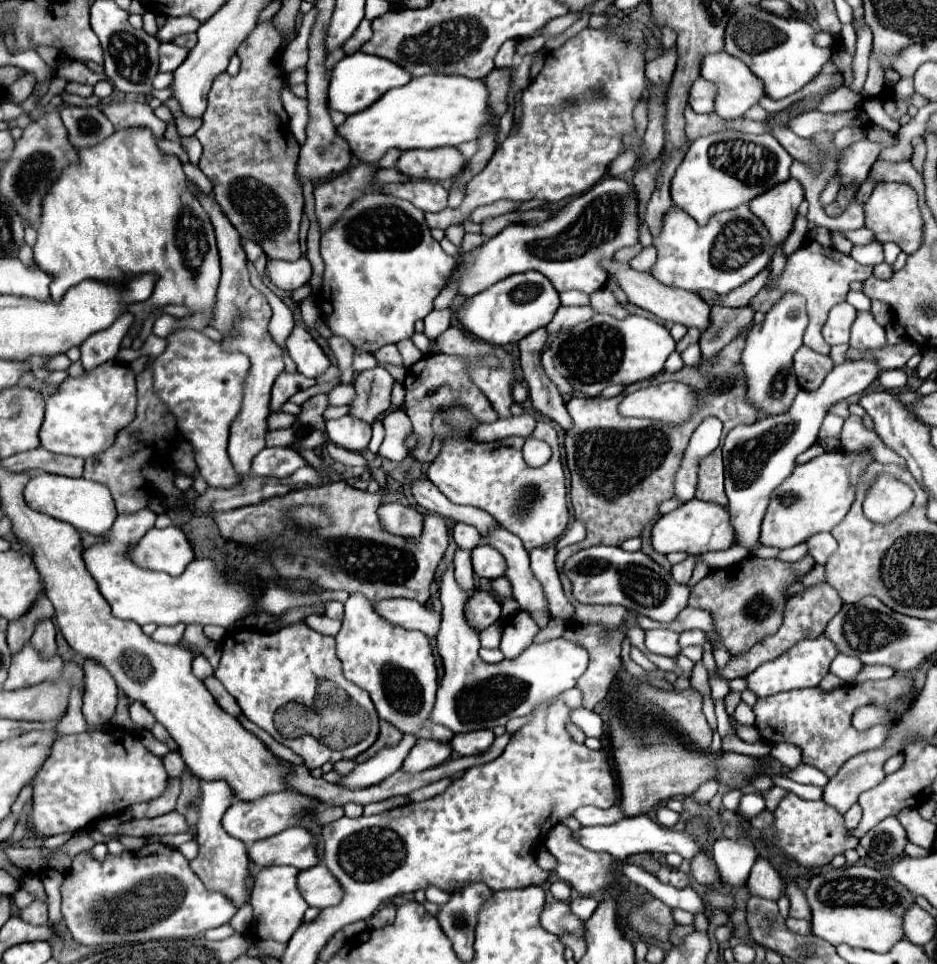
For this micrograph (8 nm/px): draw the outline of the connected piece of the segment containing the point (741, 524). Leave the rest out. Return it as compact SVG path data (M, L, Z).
M875 359L843 361L825 377L817 391L799 391L787 413L759 419L751 425L737 425L727 433L723 443L725 493L729 497L727 509L735 531L735 545L751 549L759 541L759 527L769 503L769 493L789 477L795 467L795 457L817 443L817 433L827 409L841 399L867 391L879 373L881 367Z

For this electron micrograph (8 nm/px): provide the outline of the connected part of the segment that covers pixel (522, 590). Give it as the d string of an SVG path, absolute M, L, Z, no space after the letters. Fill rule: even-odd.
M497 527L489 541L489 545L493 545L495 549L501 551L501 555L507 561L507 571L505 577L511 583L513 589L513 597L519 601L521 609L527 613L549 613L549 603L545 599L543 587L537 581L537 577L531 571L529 565L529 553L525 551L521 539L513 533L509 533L503 527Z

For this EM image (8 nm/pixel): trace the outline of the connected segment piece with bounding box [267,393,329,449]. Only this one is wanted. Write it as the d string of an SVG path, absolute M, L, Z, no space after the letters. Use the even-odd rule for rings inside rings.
M321 393L311 397L301 405L301 413L297 415L297 421L289 429L271 431L267 433L267 445L281 445L281 447L307 447L315 449L319 445L325 445L329 441L327 437L327 419L323 417L325 409L329 407L329 395Z

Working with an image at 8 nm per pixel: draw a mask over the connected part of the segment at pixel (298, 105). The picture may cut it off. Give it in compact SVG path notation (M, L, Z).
M287 85L283 89L281 99L283 99L283 107L285 107L287 115L289 115L291 133L295 135L295 139L299 143L303 143L305 141L305 121L307 121L307 101L297 97L297 95L293 95Z

